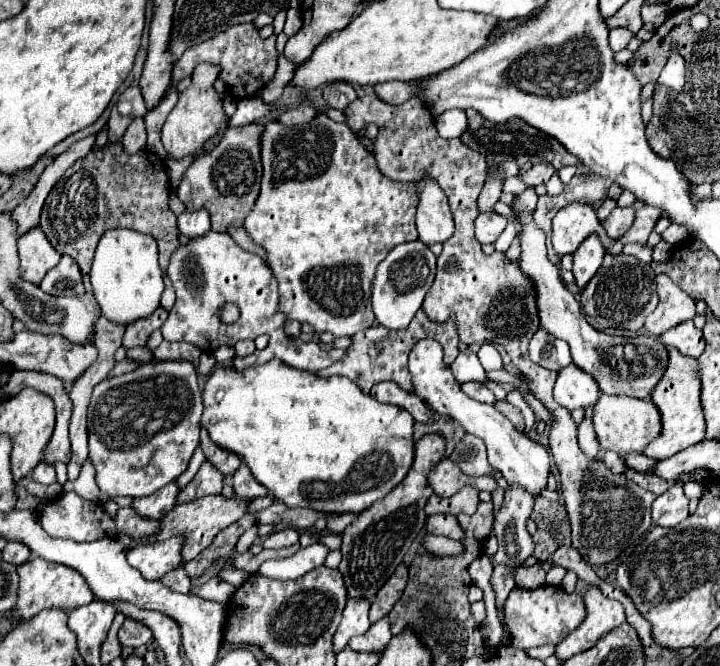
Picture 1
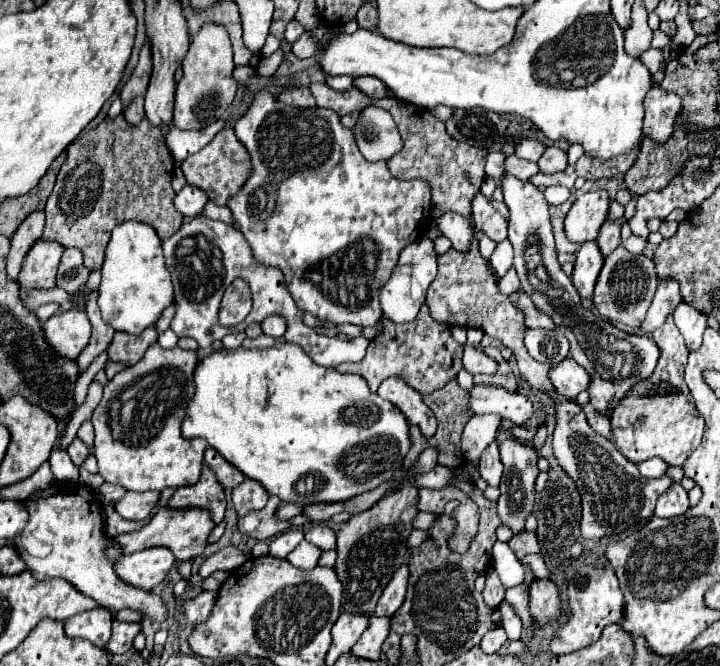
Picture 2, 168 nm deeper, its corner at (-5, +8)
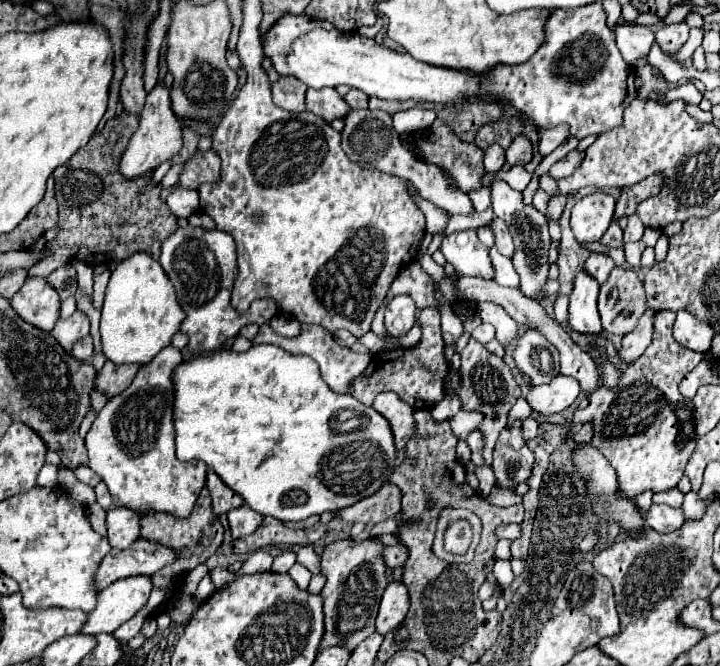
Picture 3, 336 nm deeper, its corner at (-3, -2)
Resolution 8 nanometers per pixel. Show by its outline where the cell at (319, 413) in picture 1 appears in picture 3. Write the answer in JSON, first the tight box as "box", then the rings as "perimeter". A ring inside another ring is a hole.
{"box":[173,344,395,520],"perimeter":[[[259,344],[249,348],[243,354],[235,354],[233,350],[219,350],[215,354],[205,354],[205,356],[195,356],[189,362],[183,362],[181,366],[175,368],[173,374],[175,382],[175,442],[177,442],[177,458],[187,462],[191,458],[203,460],[209,468],[213,468],[231,490],[235,490],[239,496],[245,498],[245,502],[259,514],[263,516],[273,516],[279,520],[307,520],[313,514],[323,514],[323,512],[335,512],[339,508],[353,506],[355,502],[375,494],[383,482],[385,476],[389,474],[391,468],[395,468],[395,442],[393,442],[393,432],[385,416],[377,414],[375,408],[363,406],[357,398],[351,394],[335,394],[319,376],[317,364],[307,358],[305,354],[289,354],[279,346],[271,344]]]}

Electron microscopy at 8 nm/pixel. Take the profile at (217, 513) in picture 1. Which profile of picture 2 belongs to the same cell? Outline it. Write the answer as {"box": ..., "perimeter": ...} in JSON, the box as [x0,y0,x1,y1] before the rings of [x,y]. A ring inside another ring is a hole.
{"box":[115,506,213,560],"perimeter":[[[165,506],[143,528],[139,528],[135,532],[127,532],[127,534],[117,534],[115,540],[121,546],[123,554],[139,552],[139,550],[145,550],[145,548],[151,548],[151,546],[153,548],[163,546],[163,548],[169,548],[177,560],[191,560],[191,558],[203,554],[211,530],[213,530],[213,520],[211,520],[209,512],[205,512],[201,508],[171,510],[171,508]]]}

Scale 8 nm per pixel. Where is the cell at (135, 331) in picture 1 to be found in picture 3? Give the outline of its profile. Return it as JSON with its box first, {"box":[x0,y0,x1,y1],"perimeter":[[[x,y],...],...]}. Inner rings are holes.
{"box":[95,360,139,398],"perimeter":[[[107,360],[95,380],[95,386],[99,390],[105,390],[107,396],[111,398],[115,394],[121,394],[133,382],[137,370],[139,364],[113,364],[111,360]]]}

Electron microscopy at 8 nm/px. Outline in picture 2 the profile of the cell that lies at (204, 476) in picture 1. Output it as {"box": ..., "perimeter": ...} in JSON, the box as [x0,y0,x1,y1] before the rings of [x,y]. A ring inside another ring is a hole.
{"box":[167,466,225,524],"perimeter":[[[203,466],[201,478],[193,486],[177,488],[167,502],[173,510],[185,510],[185,508],[205,508],[211,512],[213,524],[221,524],[225,516],[225,492],[217,478],[213,476],[213,470],[209,466]]]}

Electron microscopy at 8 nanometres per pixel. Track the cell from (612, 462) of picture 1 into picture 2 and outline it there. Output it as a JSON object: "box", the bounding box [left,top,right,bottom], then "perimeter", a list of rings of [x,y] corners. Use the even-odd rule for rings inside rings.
{"box":[637,458,669,478],"perimeter":[[[651,458],[651,460],[639,462],[637,468],[639,468],[639,472],[641,472],[645,478],[657,478],[657,476],[663,476],[669,466],[667,466],[661,458]]]}

